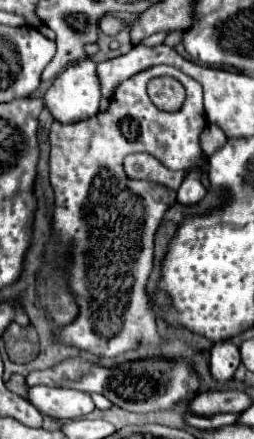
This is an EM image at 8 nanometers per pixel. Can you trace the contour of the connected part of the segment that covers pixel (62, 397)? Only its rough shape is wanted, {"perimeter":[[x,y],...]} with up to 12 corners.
{"perimeter":[[32,386],[28,402],[50,418],[94,410],[90,394]]}

